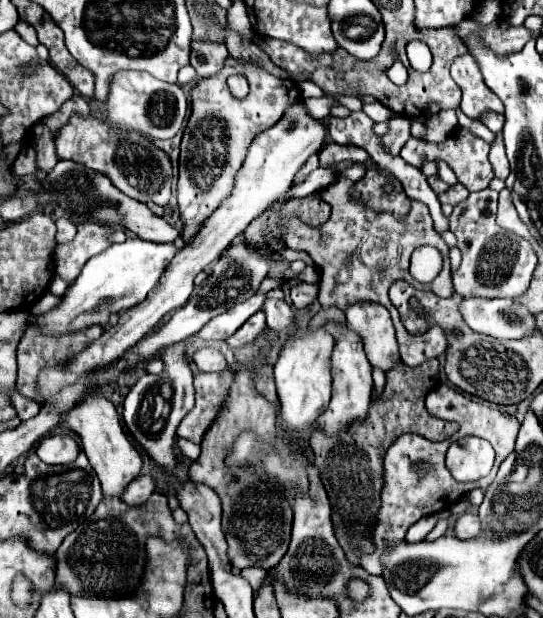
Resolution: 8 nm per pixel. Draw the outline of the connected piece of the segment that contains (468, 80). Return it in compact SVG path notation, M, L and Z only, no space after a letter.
M468 52L453 61L451 75L463 91L461 109L465 111L467 117L479 121L483 117L483 113L487 113L487 111L504 112L501 99L485 85L475 57L471 57Z

